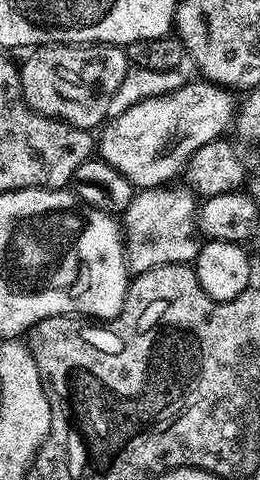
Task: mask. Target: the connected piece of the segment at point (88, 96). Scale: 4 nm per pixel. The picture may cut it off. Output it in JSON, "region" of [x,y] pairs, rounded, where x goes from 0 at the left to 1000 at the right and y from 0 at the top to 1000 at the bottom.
{"region":[[[185,90],[131,100],[108,115],[119,117],[92,131],[81,131],[73,140],[73,167],[88,188],[88,208],[150,240],[181,240],[192,248],[227,248],[242,256],[262,256],[273,265],[365,269],[365,263],[373,263],[369,267],[377,267],[415,246],[419,210],[435,210],[435,194],[450,194],[450,185],[465,185],[465,169],[481,169],[481,152],[496,146],[485,104],[469,96],[435,90]]]}

